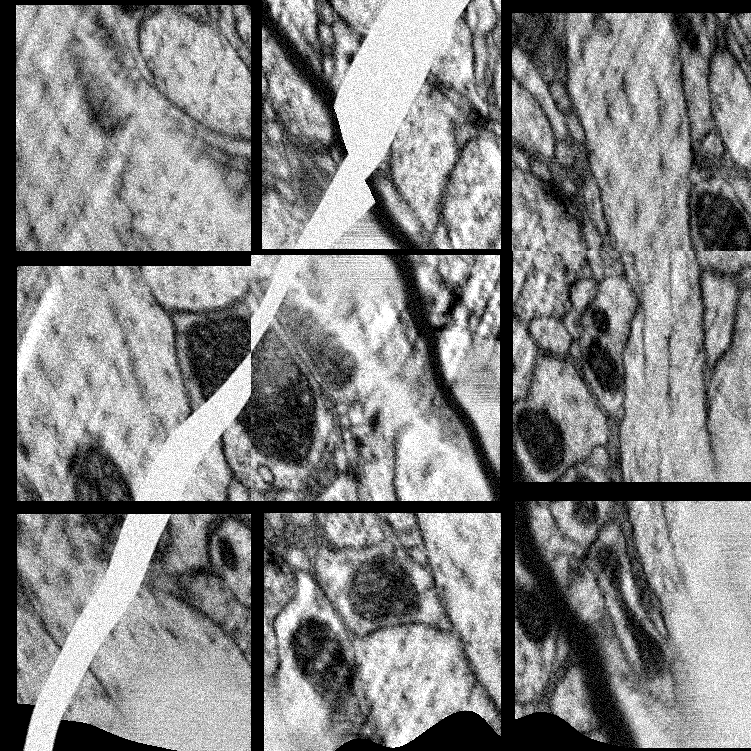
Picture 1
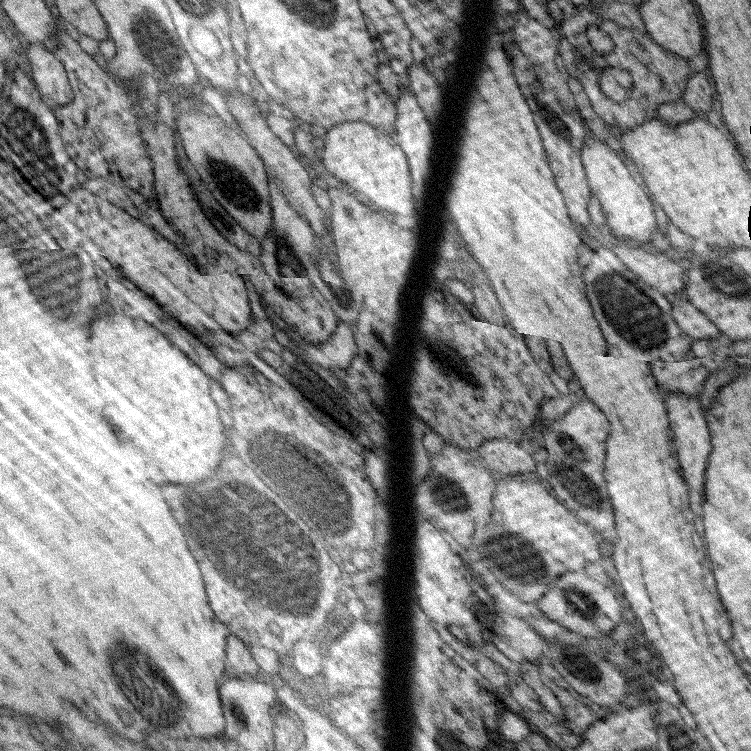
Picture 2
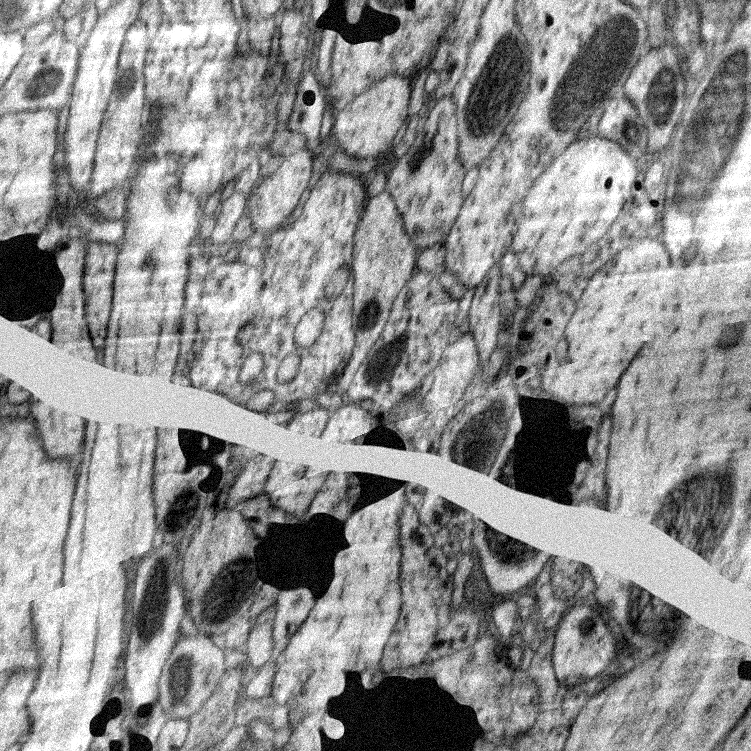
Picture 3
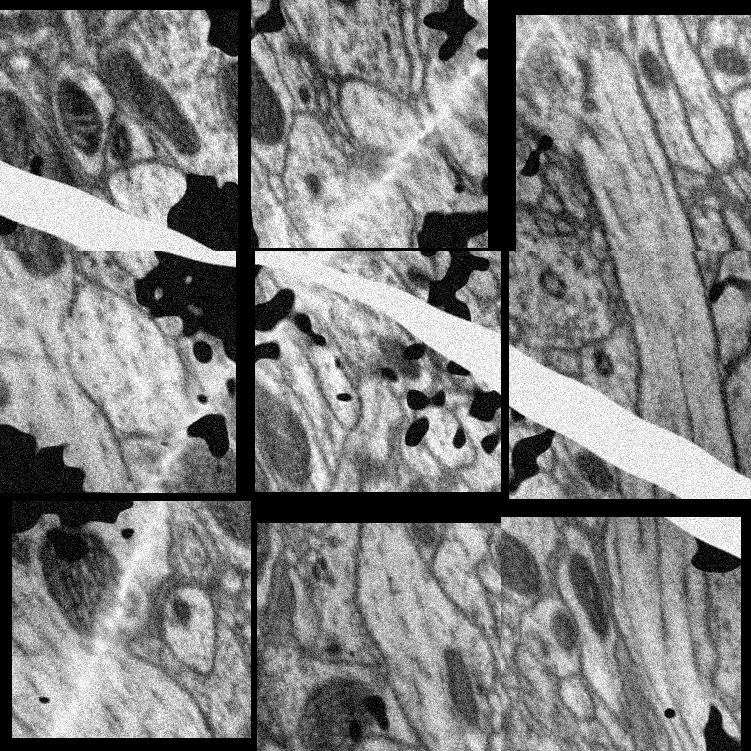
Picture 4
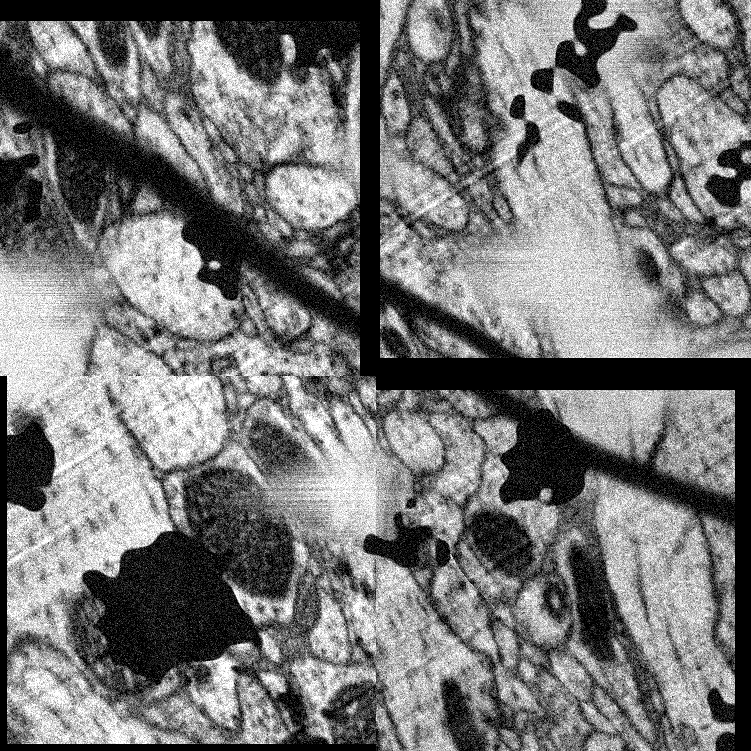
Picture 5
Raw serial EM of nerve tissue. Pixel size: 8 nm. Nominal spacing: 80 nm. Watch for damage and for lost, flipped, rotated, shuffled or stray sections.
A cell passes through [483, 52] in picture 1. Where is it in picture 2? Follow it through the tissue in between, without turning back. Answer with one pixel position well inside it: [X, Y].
[415, 135]

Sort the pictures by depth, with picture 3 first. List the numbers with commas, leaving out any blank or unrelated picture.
3, 4, 5, 1, 2

